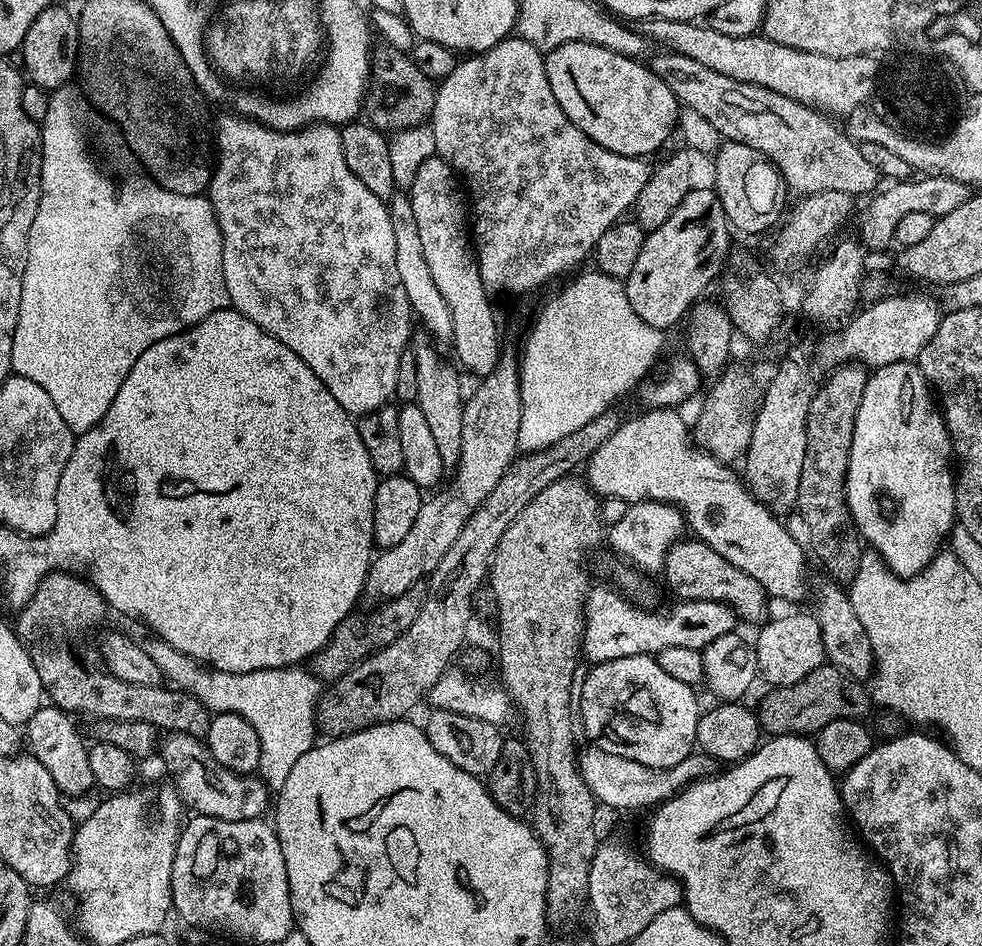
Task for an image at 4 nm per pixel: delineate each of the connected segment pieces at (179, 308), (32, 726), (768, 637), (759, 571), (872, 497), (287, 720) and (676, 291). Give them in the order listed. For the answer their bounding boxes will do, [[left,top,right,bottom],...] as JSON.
[[12,87,230,434],[26,706,97,796],[754,612,826,688],[588,408,808,599],[844,362,957,576],[143,639,322,790],[624,187,733,330]]

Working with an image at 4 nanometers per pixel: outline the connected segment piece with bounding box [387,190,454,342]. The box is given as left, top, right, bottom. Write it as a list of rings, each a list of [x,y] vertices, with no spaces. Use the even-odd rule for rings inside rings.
[[[397,190],[391,200],[387,201],[387,205],[390,227],[394,229],[394,259],[398,266],[398,278],[402,286],[406,286],[406,298],[410,298],[415,319],[424,323],[423,331],[433,341],[451,341],[454,334],[454,317],[450,314],[450,306],[446,306],[446,298],[442,298],[434,277],[430,275],[430,265],[426,262],[426,254],[422,250],[422,238],[414,215],[412,197],[407,191]]]

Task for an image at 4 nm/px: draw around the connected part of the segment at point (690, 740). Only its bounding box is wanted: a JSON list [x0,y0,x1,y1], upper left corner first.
[578,655,702,768]

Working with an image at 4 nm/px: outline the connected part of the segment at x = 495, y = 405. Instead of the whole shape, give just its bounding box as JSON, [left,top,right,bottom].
[362,354,522,602]

